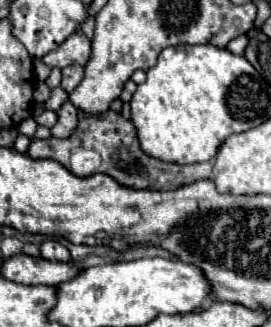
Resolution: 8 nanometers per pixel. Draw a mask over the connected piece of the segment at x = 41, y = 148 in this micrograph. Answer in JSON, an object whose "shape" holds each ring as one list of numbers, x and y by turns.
{"shape":[[106,111,104,115,90,115,90,117,82,119,68,139,56,139,56,137,34,139,30,143,28,155,34,159,54,159,54,161,62,163,64,167,70,167,70,155,78,149,96,151,102,157,102,165,98,167,98,173,110,175,120,185,132,187,132,189,172,191,182,185,190,185,194,181,212,177,212,163,208,163,208,161,196,163,196,165,176,165,176,163,166,163,166,161,146,155,140,149,134,123,116,111]]}

